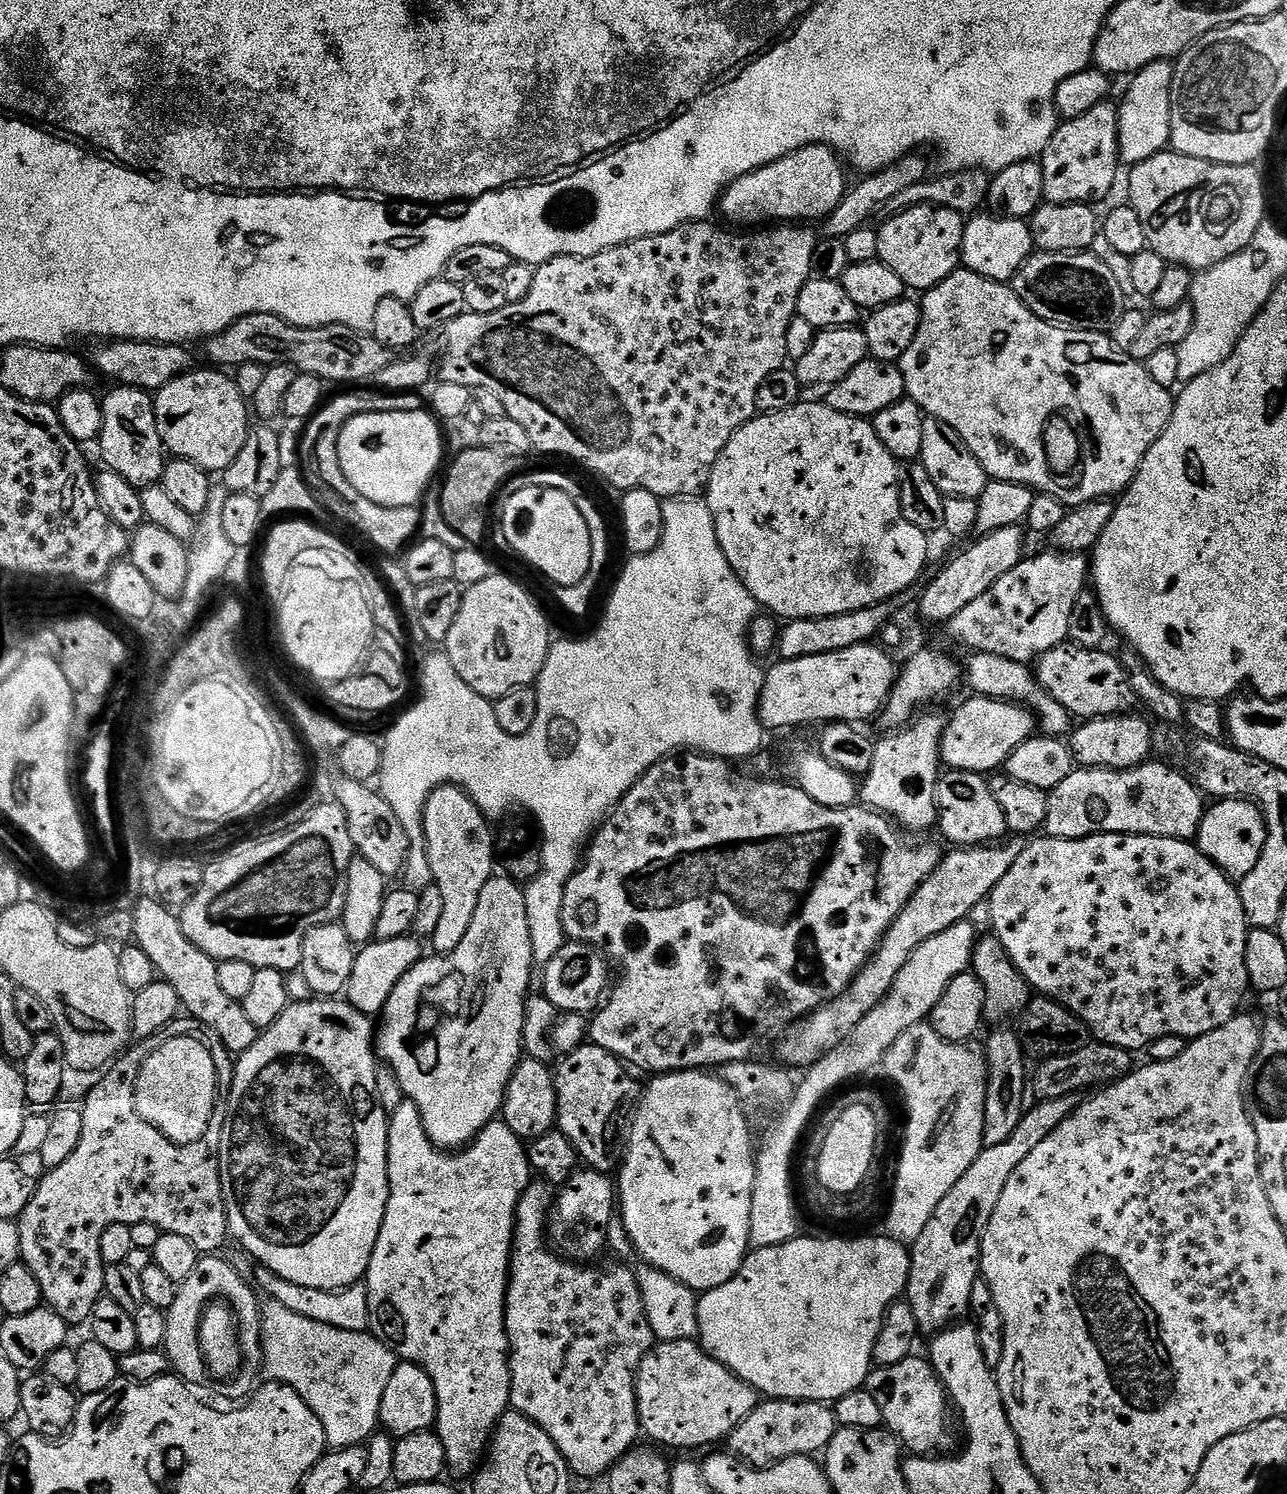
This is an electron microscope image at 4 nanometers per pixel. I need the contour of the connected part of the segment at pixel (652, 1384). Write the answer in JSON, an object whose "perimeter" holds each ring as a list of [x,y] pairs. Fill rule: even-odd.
{"perimeter":[[[669,1340],[657,1343],[646,1354],[636,1375],[636,1402],[640,1431],[645,1437],[649,1436],[668,1448],[704,1448],[707,1444],[716,1444],[720,1439],[723,1441],[730,1437],[755,1411],[758,1394],[708,1355],[696,1340]]]}

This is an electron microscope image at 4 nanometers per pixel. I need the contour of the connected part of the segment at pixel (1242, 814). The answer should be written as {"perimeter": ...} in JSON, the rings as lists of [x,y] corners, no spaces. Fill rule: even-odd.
{"perimeter":[[[1220,798],[1207,809],[1200,820],[1194,843],[1206,858],[1210,858],[1233,881],[1239,882],[1254,870],[1258,858],[1262,858],[1262,846],[1266,846],[1268,827],[1260,805],[1247,798]]]}

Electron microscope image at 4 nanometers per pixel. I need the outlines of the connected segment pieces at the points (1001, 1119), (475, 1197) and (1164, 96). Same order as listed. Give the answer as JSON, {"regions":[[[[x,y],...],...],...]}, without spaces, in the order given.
{"regions":[[[[1008,1026],[1001,1032],[992,1032],[988,1036],[988,1045],[983,1045],[982,1051],[984,1061],[988,1063],[988,1085],[986,1086],[986,1110],[984,1111],[984,1146],[990,1148],[999,1146],[1001,1142],[1006,1142],[1006,1138],[1010,1138],[1010,1134],[1014,1134],[1015,1127],[1018,1122],[1022,1122],[1026,1111],[1026,1103],[1024,1104],[1024,1092],[1026,1096],[1026,1085],[1030,1080],[1029,1069],[1024,1069],[1026,1057],[1024,1055],[1024,1047],[1020,1044],[1019,1035],[1015,1031],[1012,1032]]],[[[406,1098],[402,1102],[402,1106],[398,1106],[398,1110],[388,1121],[388,1205],[382,1222],[382,1230],[378,1234],[378,1242],[374,1246],[374,1254],[370,1258],[366,1277],[368,1327],[371,1335],[375,1336],[377,1340],[381,1340],[401,1361],[417,1364],[422,1370],[426,1370],[426,1374],[430,1374],[438,1398],[434,1431],[446,1450],[447,1471],[453,1472],[456,1476],[470,1475],[469,1477],[471,1477],[479,1469],[482,1457],[492,1439],[492,1434],[496,1431],[496,1425],[499,1424],[501,1416],[510,1408],[512,1375],[508,1365],[510,1353],[504,1307],[508,1293],[508,1273],[512,1263],[512,1234],[516,1207],[529,1183],[530,1169],[525,1141],[516,1136],[514,1130],[510,1130],[510,1126],[506,1126],[503,1122],[487,1124],[471,1144],[455,1154],[449,1154],[447,1151],[437,1148],[426,1134],[420,1111],[414,1101]]],[[[1151,60],[1142,71],[1127,81],[1124,101],[1119,101],[1118,146],[1125,165],[1140,164],[1146,158],[1165,151],[1172,138],[1172,83],[1174,67],[1167,60]]]]}

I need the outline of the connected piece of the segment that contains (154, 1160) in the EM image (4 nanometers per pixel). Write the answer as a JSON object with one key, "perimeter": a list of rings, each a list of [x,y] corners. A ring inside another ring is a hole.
{"perimeter":[[[169,1026],[148,1039],[136,1040],[135,1043],[133,1043],[131,1047],[129,1047],[127,1051],[125,1051],[123,1055],[99,1077],[101,1080],[89,1090],[88,1097],[83,1097],[82,1100],[84,1106],[84,1113],[82,1114],[82,1142],[78,1142],[78,1150],[74,1150],[74,1154],[70,1154],[70,1158],[66,1158],[66,1162],[62,1162],[62,1166],[58,1166],[57,1168],[43,1173],[45,1175],[44,1181],[41,1179],[39,1183],[37,1183],[36,1193],[30,1198],[30,1202],[26,1206],[24,1213],[18,1217],[18,1227],[20,1230],[20,1260],[30,1270],[30,1274],[34,1274],[34,1278],[38,1278],[38,1286],[40,1287],[43,1303],[47,1305],[51,1311],[57,1312],[57,1314],[70,1326],[76,1326],[76,1324],[87,1325],[89,1321],[91,1321],[92,1312],[96,1309],[96,1303],[105,1295],[104,1273],[106,1271],[106,1265],[102,1258],[102,1234],[111,1224],[126,1224],[129,1226],[133,1224],[153,1224],[160,1228],[161,1233],[169,1232],[170,1234],[178,1234],[182,1238],[186,1238],[194,1245],[197,1252],[201,1254],[219,1253],[221,1249],[229,1243],[230,1233],[228,1231],[228,1215],[226,1214],[226,1202],[224,1201],[224,1191],[222,1190],[222,1174],[220,1173],[222,1131],[210,1130],[200,1141],[196,1141],[193,1144],[175,1144],[170,1138],[164,1136],[159,1129],[155,1128],[154,1125],[144,1120],[142,1114],[136,1109],[136,1079],[139,1076],[139,1070],[144,1060],[158,1050],[162,1044],[168,1042],[169,1039],[172,1039],[177,1034],[177,1029]]]}

